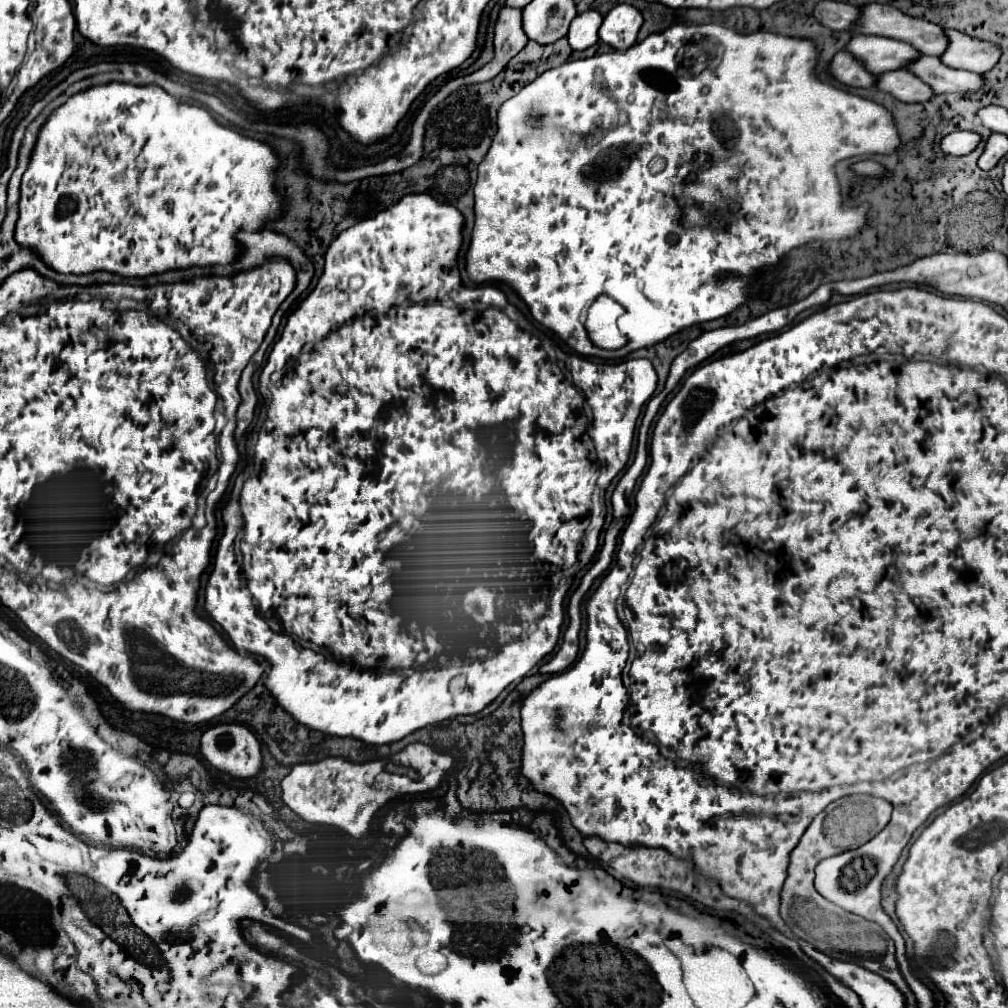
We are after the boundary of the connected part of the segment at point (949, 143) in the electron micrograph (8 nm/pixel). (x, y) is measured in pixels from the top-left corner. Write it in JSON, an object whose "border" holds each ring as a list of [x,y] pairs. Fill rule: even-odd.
{"border":[[[952,132],[942,138],[940,146],[944,154],[964,156],[964,154],[970,154],[978,146],[978,142],[980,142],[980,136],[976,132]]]}

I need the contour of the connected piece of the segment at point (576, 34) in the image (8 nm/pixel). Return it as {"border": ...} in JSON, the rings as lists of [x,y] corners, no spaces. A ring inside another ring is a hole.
{"border":[[[596,10],[582,12],[580,16],[574,18],[570,24],[570,30],[566,34],[572,50],[586,50],[598,42],[598,28],[602,24],[602,16]]]}

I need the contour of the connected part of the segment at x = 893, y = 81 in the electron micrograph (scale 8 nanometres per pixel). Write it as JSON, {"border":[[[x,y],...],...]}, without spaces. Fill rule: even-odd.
{"border":[[[890,70],[880,74],[876,78],[876,88],[902,102],[926,102],[934,96],[928,84],[922,84],[920,78],[914,78],[914,74],[906,70]]]}

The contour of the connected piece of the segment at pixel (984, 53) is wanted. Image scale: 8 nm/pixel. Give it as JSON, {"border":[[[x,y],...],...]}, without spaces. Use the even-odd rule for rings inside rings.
{"border":[[[944,28],[944,34],[948,38],[948,46],[940,60],[950,68],[984,74],[1000,58],[1000,48],[990,42],[970,38],[952,28]]]}

